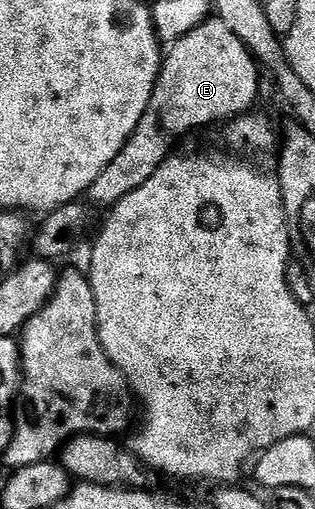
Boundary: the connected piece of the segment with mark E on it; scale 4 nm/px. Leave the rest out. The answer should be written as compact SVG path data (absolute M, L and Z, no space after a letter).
M210 18L195 26L191 34L179 38L168 45L161 62L161 73L151 102L139 118L139 126L131 134L129 141L119 150L119 154L95 178L89 187L87 200L90 205L112 210L127 194L135 194L147 178L163 166L163 162L174 155L177 143L184 136L192 134L196 128L237 119L254 111L257 91L261 88L259 65L253 59L249 48L231 34L228 26L216 18Z

